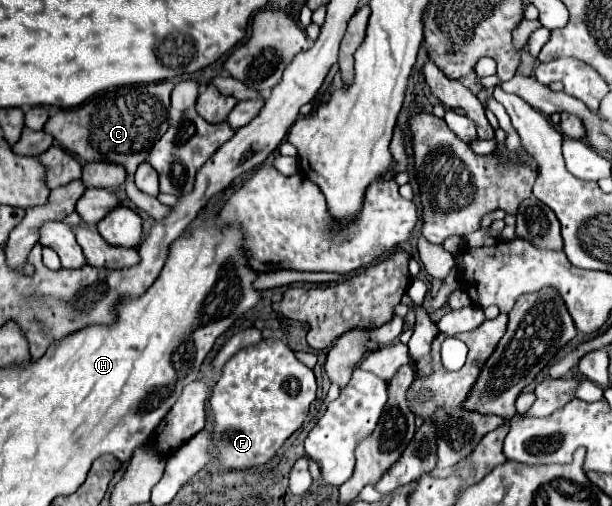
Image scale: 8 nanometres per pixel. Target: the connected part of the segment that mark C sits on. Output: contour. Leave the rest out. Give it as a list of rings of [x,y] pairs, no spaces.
[[[162,81],[104,91],[76,109],[58,111],[52,115],[46,121],[44,131],[50,133],[66,151],[78,155],[84,161],[110,159],[112,163],[124,165],[128,175],[134,175],[136,167],[146,161],[152,143],[158,139],[160,125],[168,119],[168,107],[162,103],[162,97],[170,97],[172,89],[172,81]]]

